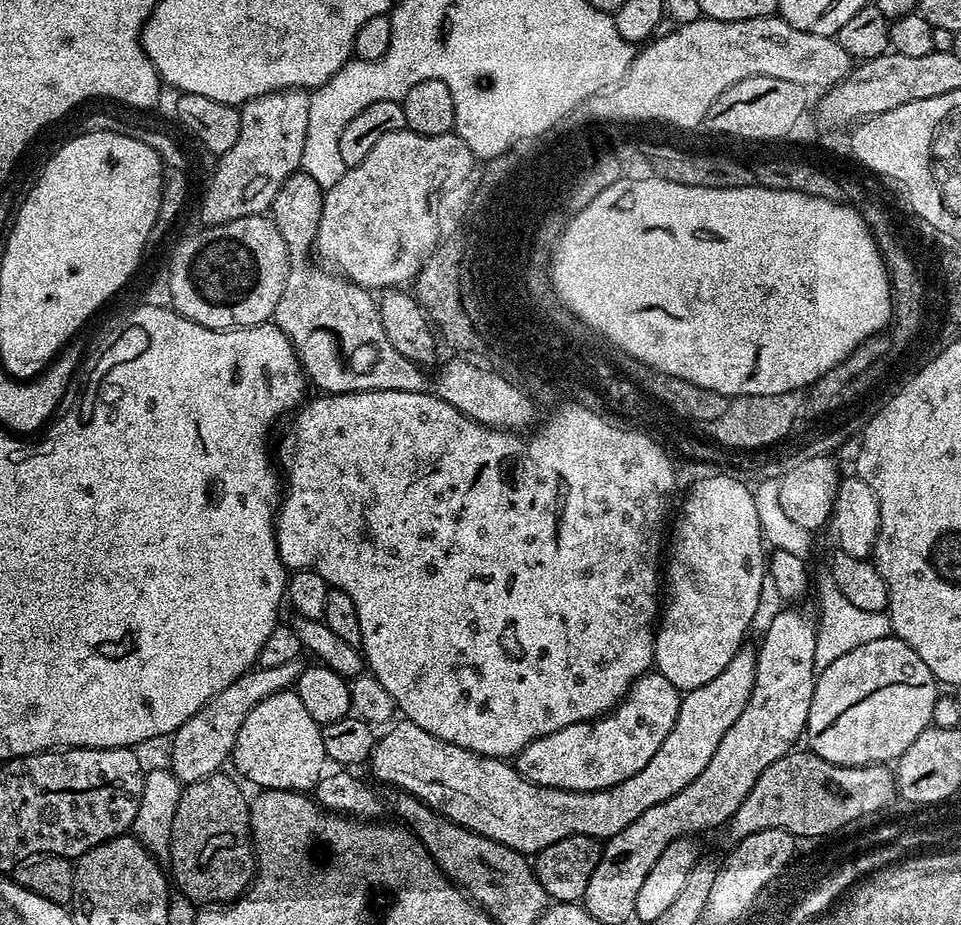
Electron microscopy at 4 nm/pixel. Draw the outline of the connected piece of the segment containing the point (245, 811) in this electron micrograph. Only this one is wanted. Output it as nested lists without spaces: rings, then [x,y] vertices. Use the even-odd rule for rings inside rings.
[[[219,771],[213,776],[196,780],[193,784],[183,785],[178,798],[178,810],[174,810],[170,876],[175,887],[176,884],[180,887],[177,888],[179,895],[185,896],[197,906],[227,906],[232,901],[239,900],[248,891],[258,872],[258,861],[252,842],[249,797],[244,797],[243,790],[235,784],[237,781],[231,775],[224,775],[223,771]]]

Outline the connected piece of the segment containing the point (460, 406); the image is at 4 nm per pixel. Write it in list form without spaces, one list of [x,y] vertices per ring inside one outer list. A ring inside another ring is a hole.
[[[297,170],[293,176],[286,178],[286,182],[278,190],[270,209],[270,218],[282,234],[282,242],[286,242],[289,267],[286,274],[286,287],[282,289],[282,298],[278,298],[278,306],[274,310],[272,320],[292,343],[292,348],[296,352],[297,358],[300,359],[300,367],[304,370],[307,383],[311,387],[313,384],[314,387],[320,388],[316,390],[324,394],[381,392],[382,390],[427,392],[431,388],[435,396],[450,402],[450,406],[454,406],[471,420],[477,420],[478,423],[485,424],[488,428],[527,429],[524,427],[532,420],[534,404],[529,399],[528,392],[522,390],[520,384],[513,383],[507,376],[499,371],[493,371],[488,366],[479,368],[478,365],[471,364],[471,359],[458,358],[462,360],[448,360],[444,365],[441,363],[435,369],[437,372],[436,377],[432,380],[432,385],[428,385],[428,380],[424,377],[425,369],[403,357],[386,338],[380,309],[373,293],[352,280],[341,278],[335,271],[329,270],[327,267],[321,266],[322,268],[319,268],[318,265],[308,261],[308,251],[310,253],[313,251],[318,234],[324,193],[325,189],[320,188],[318,182],[314,182],[303,170]]]

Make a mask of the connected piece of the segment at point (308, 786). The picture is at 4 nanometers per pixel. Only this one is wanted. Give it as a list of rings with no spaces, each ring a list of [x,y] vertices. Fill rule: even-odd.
[[[296,691],[275,692],[246,714],[246,722],[242,722],[242,730],[238,730],[238,738],[232,747],[230,764],[236,767],[237,777],[245,776],[250,783],[257,784],[257,789],[311,793],[326,772],[320,730],[321,725],[310,718]]]

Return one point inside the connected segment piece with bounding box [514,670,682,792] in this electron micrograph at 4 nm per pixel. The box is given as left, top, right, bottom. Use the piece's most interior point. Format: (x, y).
(583, 757)

